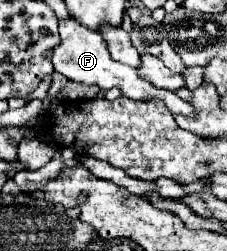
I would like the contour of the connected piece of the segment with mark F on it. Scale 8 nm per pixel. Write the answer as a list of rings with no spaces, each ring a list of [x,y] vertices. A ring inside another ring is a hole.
[[[75,18],[69,20],[61,20],[59,22],[59,36],[61,42],[59,46],[55,46],[53,50],[53,66],[59,74],[67,76],[73,82],[81,82],[81,84],[95,84],[101,90],[109,90],[109,88],[121,88],[121,92],[131,98],[131,100],[145,100],[145,96],[151,96],[151,100],[163,100],[167,104],[167,108],[171,110],[171,114],[183,114],[183,116],[195,116],[193,108],[189,102],[181,100],[179,96],[175,96],[171,90],[163,90],[163,88],[155,88],[151,82],[143,80],[137,74],[137,68],[131,68],[127,64],[119,64],[109,56],[107,50],[107,42],[103,40],[99,30],[91,30],[83,24],[79,24]]]

